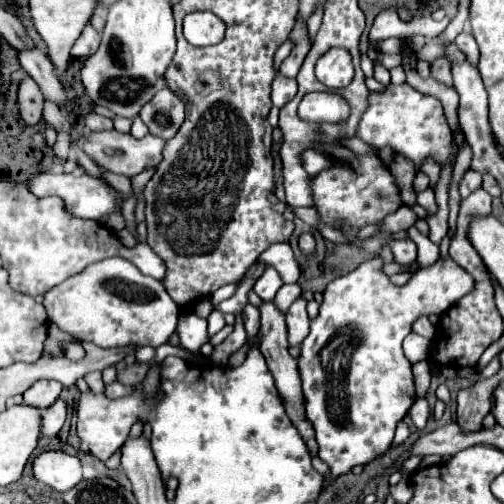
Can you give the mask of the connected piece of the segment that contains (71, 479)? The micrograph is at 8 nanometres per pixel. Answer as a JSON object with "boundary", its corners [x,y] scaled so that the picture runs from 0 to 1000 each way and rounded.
{"boundary":[[[85,897],[65,917],[69,948],[113,976],[137,976],[161,956],[161,917],[133,897]]]}

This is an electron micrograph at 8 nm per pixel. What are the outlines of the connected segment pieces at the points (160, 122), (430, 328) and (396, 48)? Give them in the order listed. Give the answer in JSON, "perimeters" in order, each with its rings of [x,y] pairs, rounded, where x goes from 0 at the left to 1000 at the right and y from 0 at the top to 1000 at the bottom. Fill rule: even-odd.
{"perimeters":[[[[323,175],[312,183],[312,190],[304,190],[296,206],[284,210],[276,230],[300,266],[335,278],[351,266],[355,250],[367,238],[367,206],[335,175]]],[[[835,627],[823,643],[819,643],[819,659],[823,663],[831,663],[831,667],[839,667],[839,671],[847,671],[847,675],[859,675],[859,667],[863,667],[863,647],[851,639],[851,631],[847,627]]],[[[772,75],[772,79],[752,83],[752,99],[764,103],[764,107],[796,107],[796,99],[800,99],[800,83],[788,79],[788,75]]]]}

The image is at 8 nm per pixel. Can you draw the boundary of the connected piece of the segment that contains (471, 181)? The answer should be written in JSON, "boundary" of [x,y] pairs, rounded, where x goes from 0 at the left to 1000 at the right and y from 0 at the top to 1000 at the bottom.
{"boundary":[[[931,337],[931,341],[923,345],[923,353],[919,353],[915,369],[911,369],[915,393],[927,393],[935,381],[942,381],[942,377],[950,377],[950,373],[954,373],[954,345],[950,345],[950,341]]]}

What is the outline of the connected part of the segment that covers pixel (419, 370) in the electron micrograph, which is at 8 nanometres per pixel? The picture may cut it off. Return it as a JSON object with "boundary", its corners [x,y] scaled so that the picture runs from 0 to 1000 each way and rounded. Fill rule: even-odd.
{"boundary":[[[839,714],[819,722],[817,738],[821,746],[825,780],[829,784],[827,788],[841,788],[851,772],[857,748],[849,718]]]}

